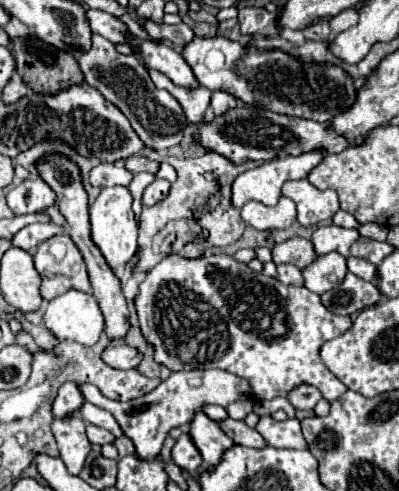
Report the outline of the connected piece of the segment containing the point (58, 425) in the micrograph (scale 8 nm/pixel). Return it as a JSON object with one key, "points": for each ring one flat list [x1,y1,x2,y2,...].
{"points":[[71,414,65,418,55,418,51,424,51,432,57,440,59,456,65,462,71,474,79,474,83,462,91,450,91,444,85,436,85,422,79,414]]}

